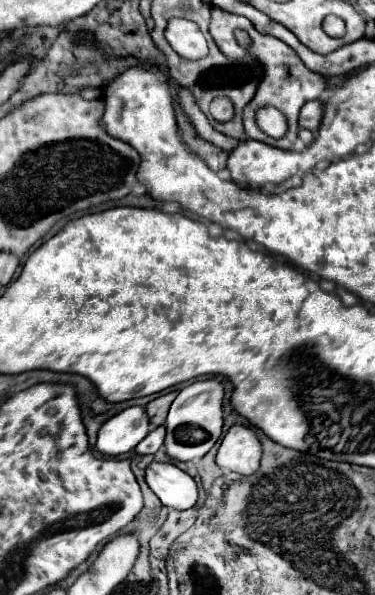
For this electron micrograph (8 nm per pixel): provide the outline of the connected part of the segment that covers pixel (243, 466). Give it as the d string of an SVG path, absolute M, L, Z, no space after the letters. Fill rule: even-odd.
M232 425L220 443L216 463L224 471L236 471L240 475L252 475L260 467L262 443L256 433L246 425Z

